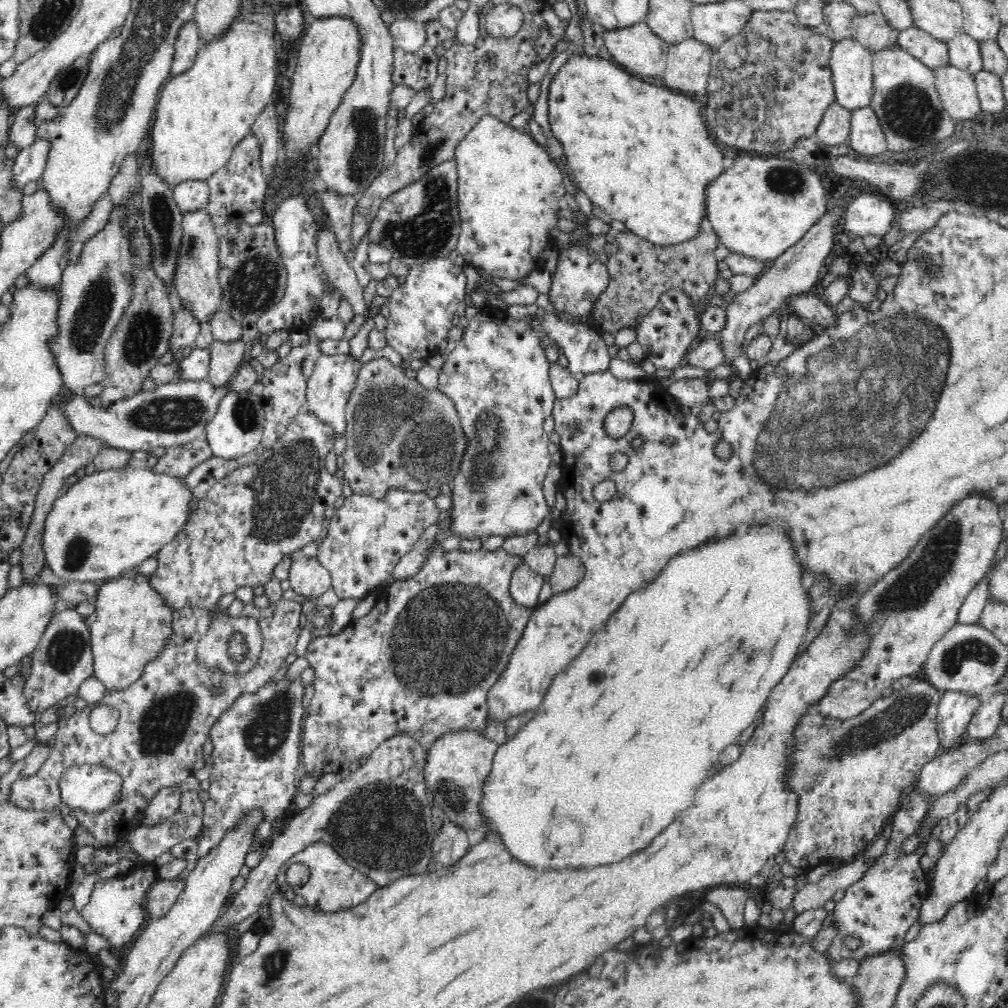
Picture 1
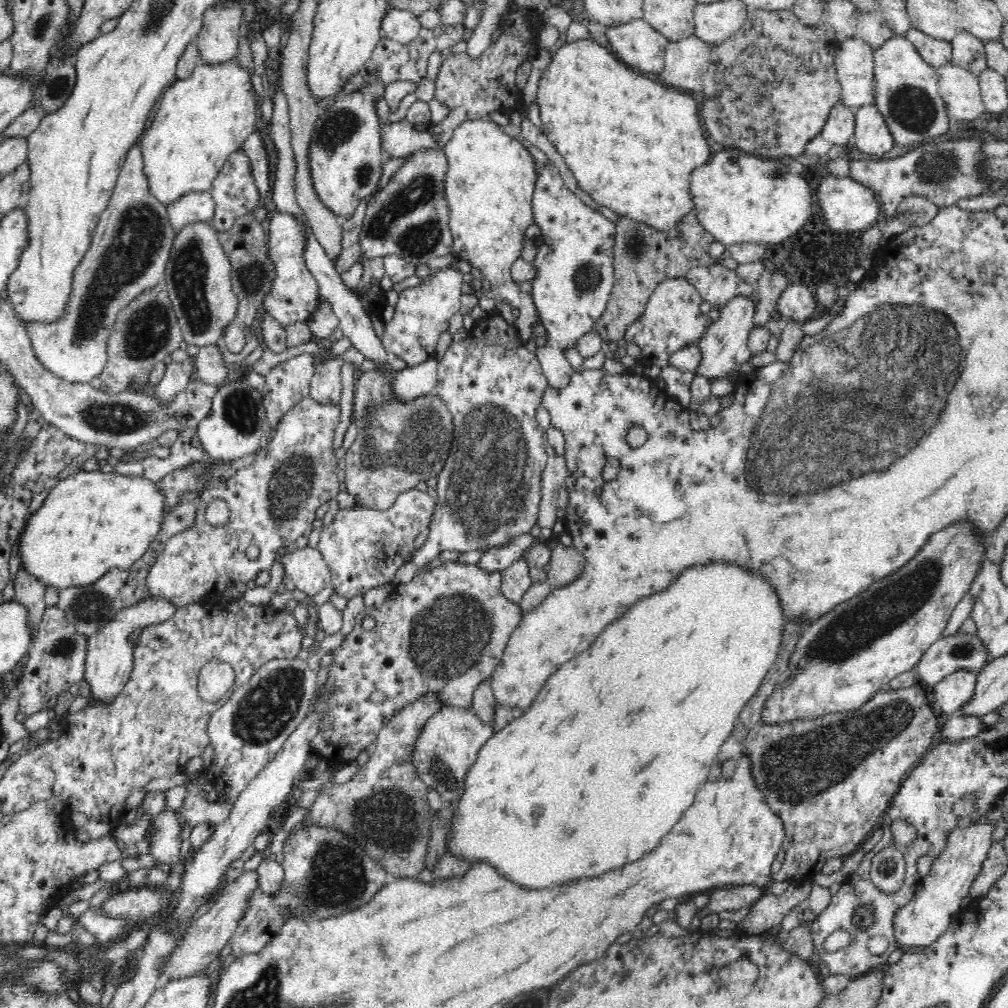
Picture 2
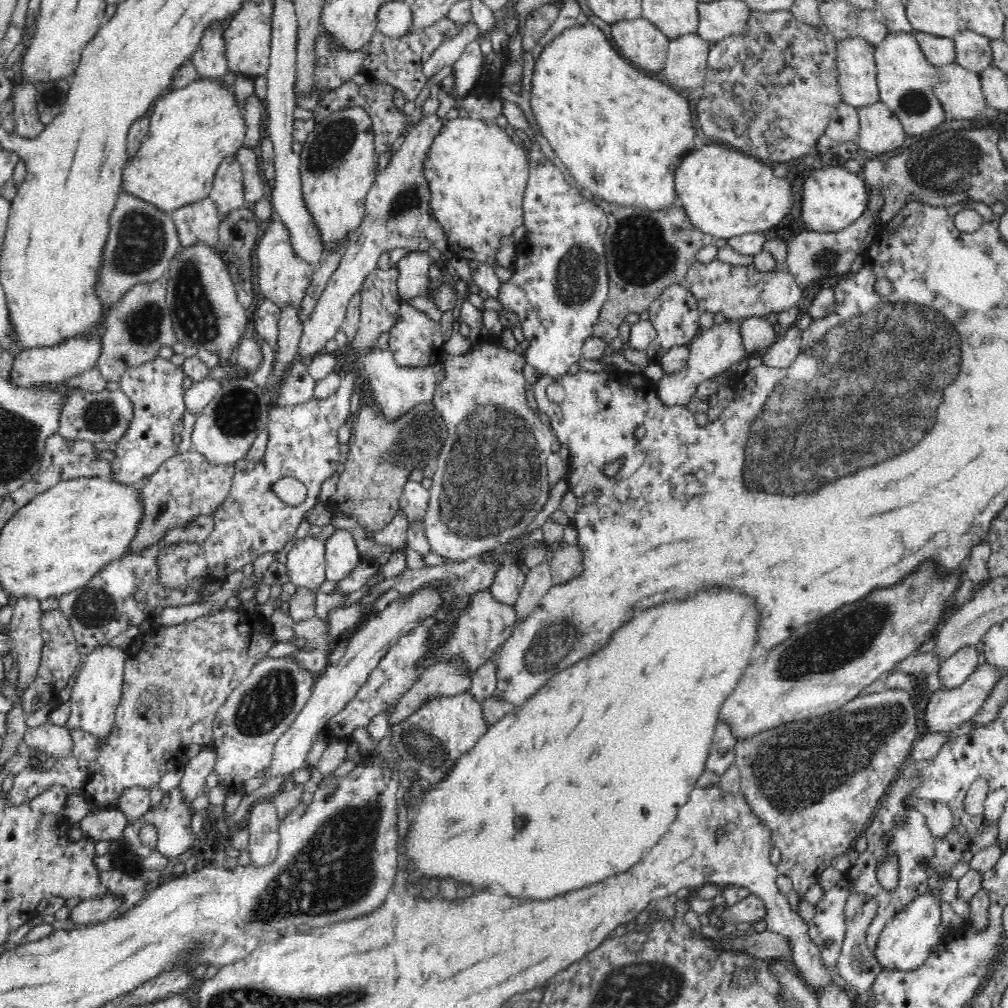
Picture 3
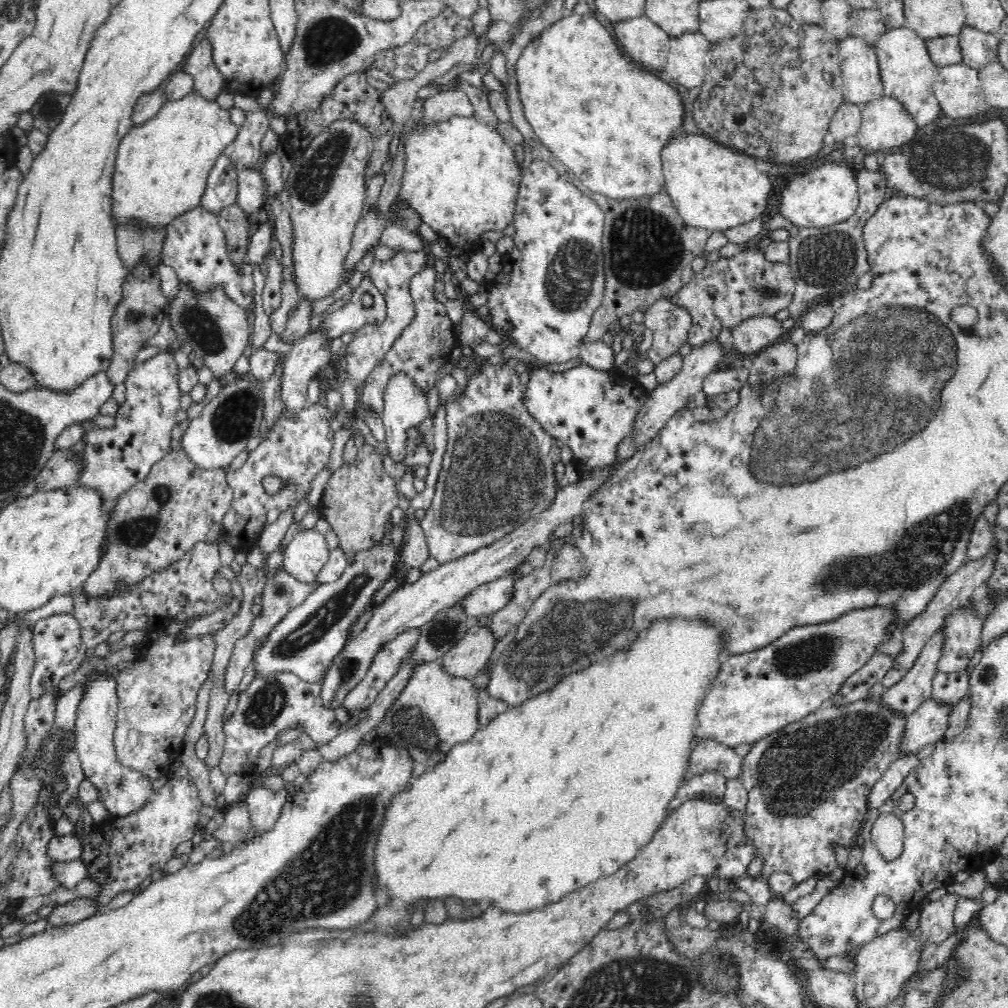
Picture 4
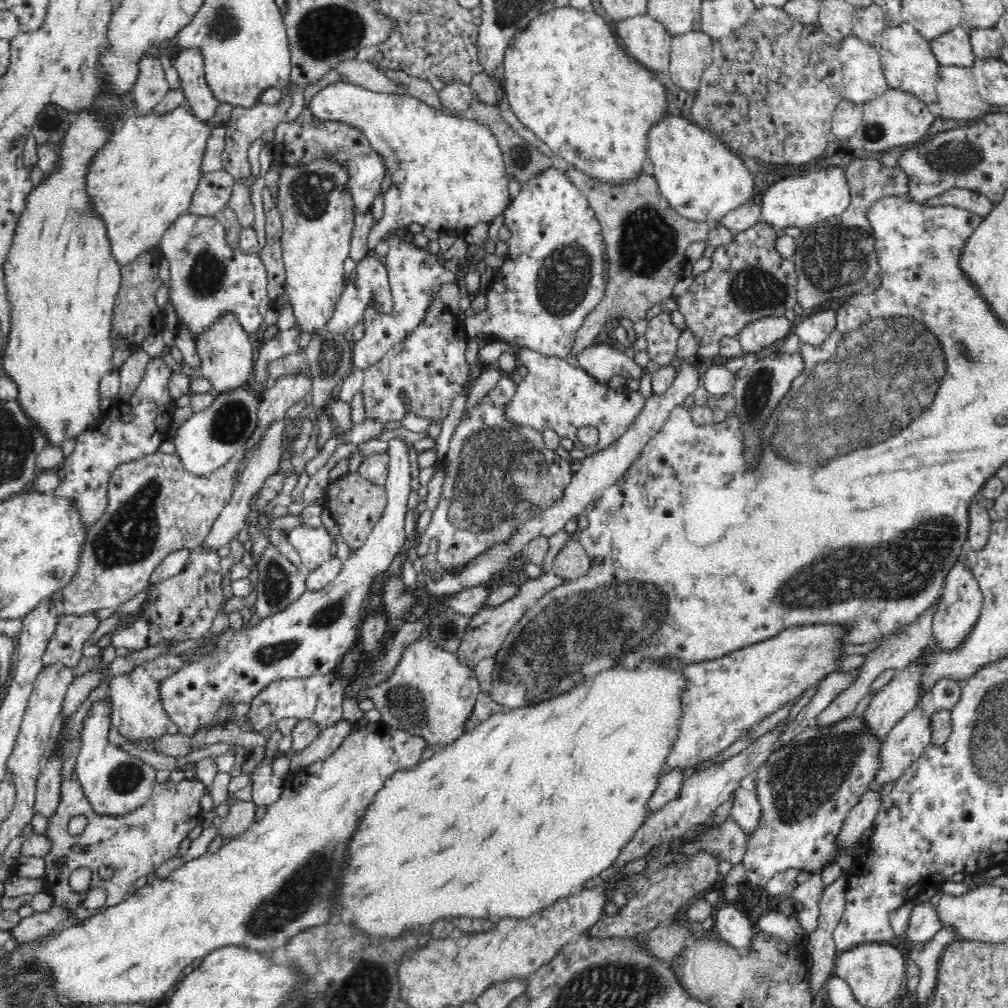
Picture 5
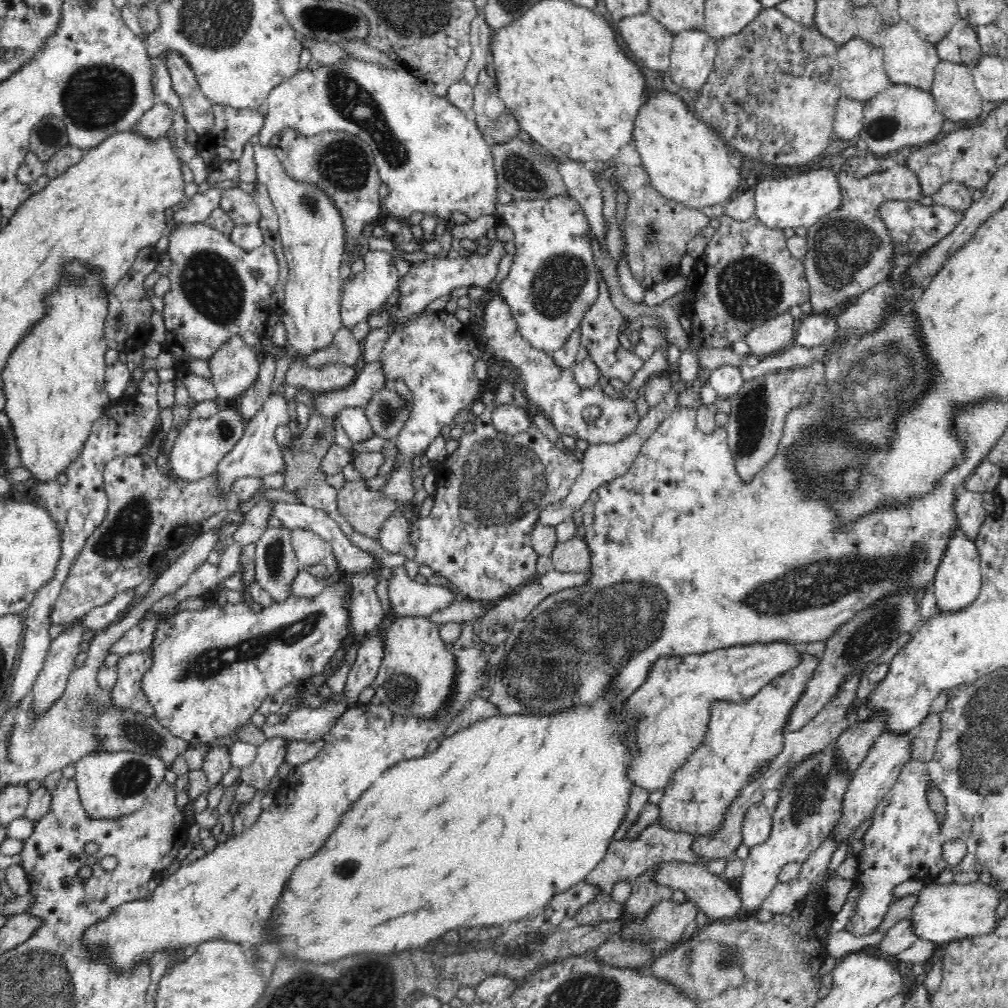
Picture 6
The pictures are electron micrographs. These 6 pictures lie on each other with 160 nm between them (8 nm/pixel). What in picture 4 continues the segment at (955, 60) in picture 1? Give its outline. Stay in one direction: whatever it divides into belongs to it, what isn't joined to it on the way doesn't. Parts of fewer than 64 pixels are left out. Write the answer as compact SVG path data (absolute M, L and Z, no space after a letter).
M964 25L959 34L963 63L975 68L987 66L998 60L998 48L1002 40L997 33L985 33L971 26Z

